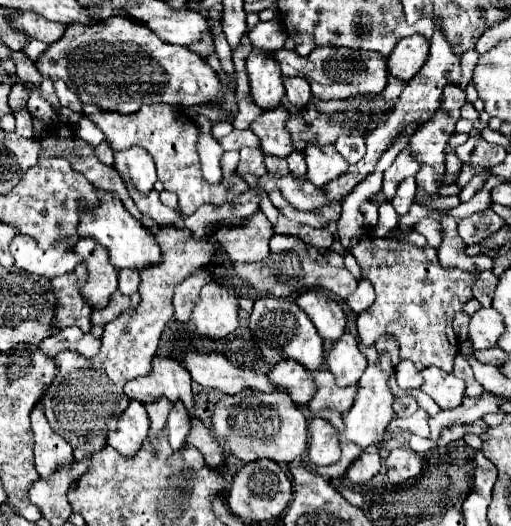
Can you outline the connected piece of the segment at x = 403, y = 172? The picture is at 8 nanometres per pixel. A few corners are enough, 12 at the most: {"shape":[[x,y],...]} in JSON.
{"shape":[[407,150],[385,170],[383,190],[391,202],[403,178],[415,176],[421,166]]}

